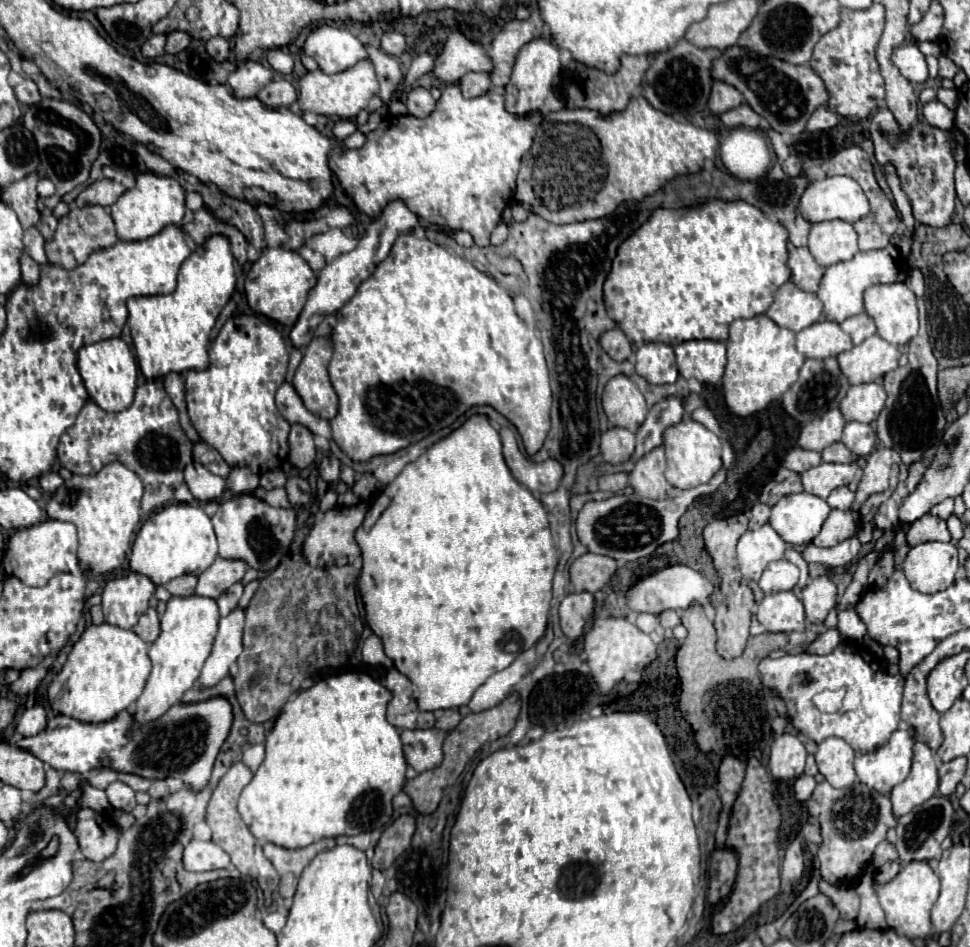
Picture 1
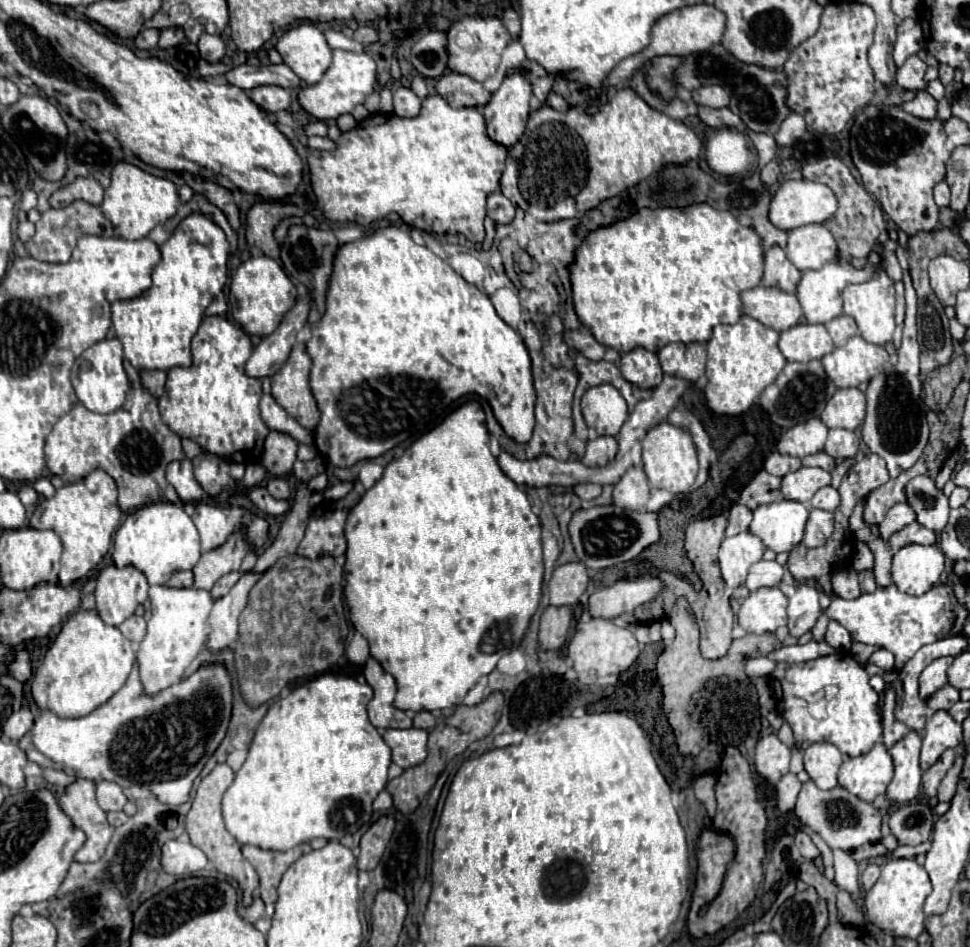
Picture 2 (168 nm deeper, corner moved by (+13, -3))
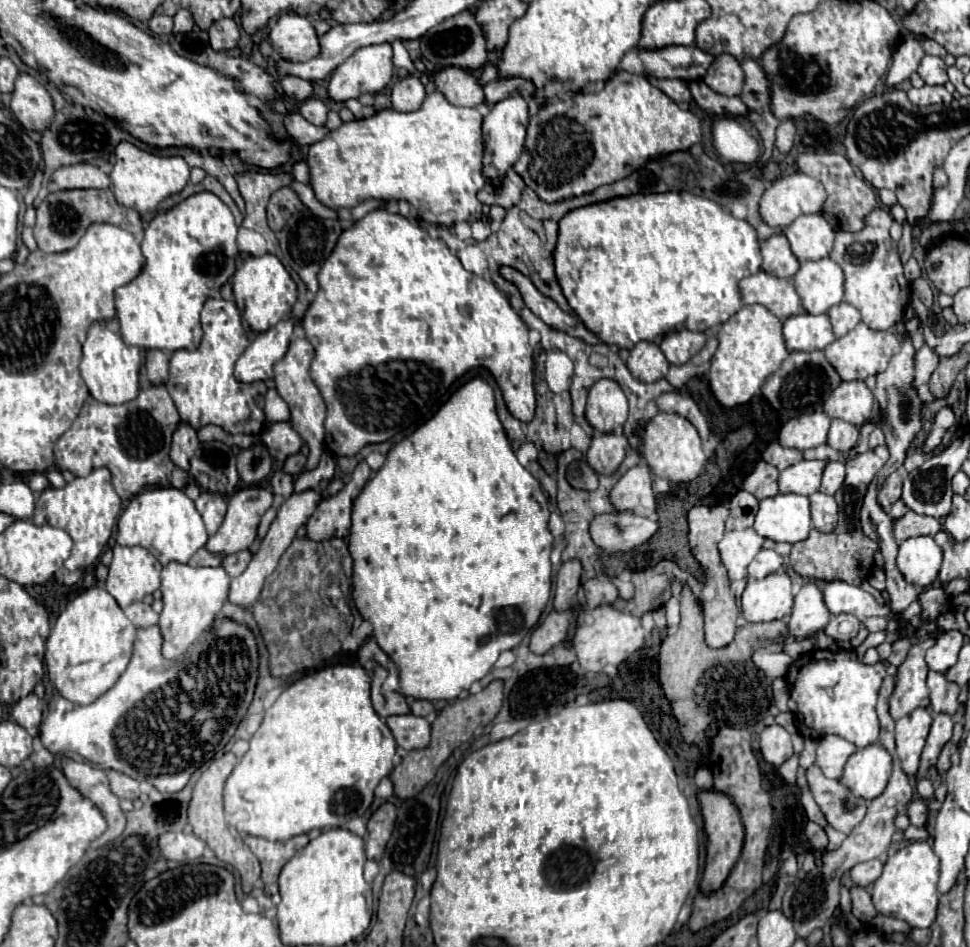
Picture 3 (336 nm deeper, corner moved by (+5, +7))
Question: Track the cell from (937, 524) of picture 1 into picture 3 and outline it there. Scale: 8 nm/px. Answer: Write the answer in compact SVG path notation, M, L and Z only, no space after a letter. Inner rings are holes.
M907 511L901 519L895 519L893 525L895 531L895 539L897 541L905 541L909 537L915 535L935 535L941 531L941 525L935 517L927 517L927 515L917 515L913 511Z

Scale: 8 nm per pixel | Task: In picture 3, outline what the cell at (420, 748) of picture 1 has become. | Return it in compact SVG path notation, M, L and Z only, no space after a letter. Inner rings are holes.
M413 713L391 715L387 717L387 727L391 729L397 745L403 747L405 751L423 749L429 745L431 725L423 717L417 717Z

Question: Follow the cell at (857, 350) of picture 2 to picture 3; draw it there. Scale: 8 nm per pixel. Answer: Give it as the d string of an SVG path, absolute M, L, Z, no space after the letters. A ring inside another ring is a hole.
M859 323L855 329L851 329L851 333L827 345L825 357L827 361L831 361L831 365L835 365L841 381L855 381L855 379L863 381L869 375L879 375L881 371L885 371L889 359L895 353L899 353L899 349L901 349L901 341L893 331L875 331L865 323Z

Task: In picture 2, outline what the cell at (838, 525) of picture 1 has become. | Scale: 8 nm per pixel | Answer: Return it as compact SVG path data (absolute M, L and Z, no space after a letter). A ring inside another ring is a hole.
M813 509L809 513L809 521L805 527L805 537L803 537L803 545L805 547L819 547L823 545L831 533L833 533L833 513L831 511L823 511L823 509Z

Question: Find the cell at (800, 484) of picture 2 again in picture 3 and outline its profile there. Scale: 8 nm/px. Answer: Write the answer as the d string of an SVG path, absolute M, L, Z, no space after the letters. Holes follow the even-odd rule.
M799 461L779 473L779 491L811 495L819 491L825 461Z

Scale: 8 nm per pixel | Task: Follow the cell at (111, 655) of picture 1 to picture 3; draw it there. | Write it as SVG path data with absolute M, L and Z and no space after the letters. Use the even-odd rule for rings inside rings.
M91 587L77 595L57 617L45 643L45 665L55 689L73 703L93 703L127 669L135 631L135 625L127 621L123 609L103 587Z

